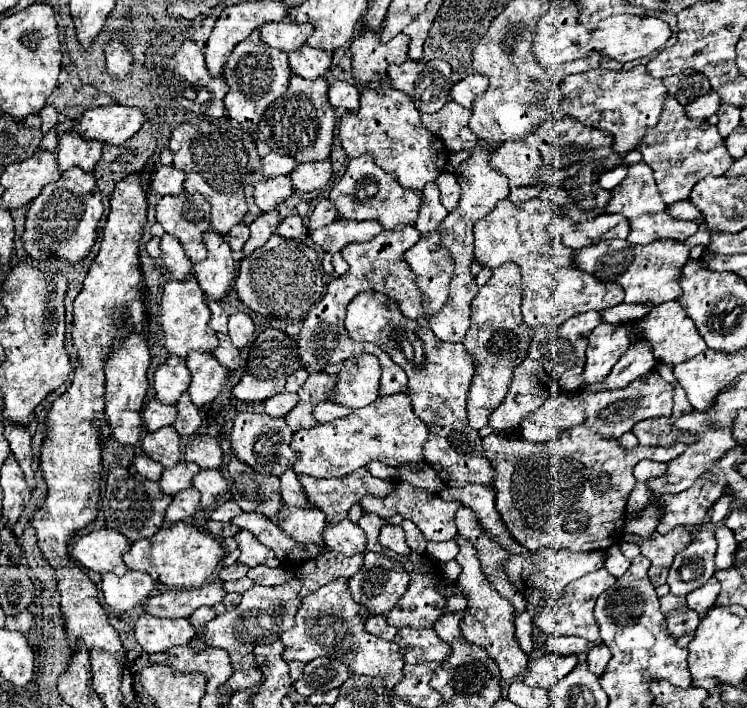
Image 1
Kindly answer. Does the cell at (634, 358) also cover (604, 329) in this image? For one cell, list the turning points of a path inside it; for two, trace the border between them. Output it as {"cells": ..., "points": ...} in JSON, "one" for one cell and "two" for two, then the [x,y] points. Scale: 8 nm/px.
{"cells":"two","points":[[584,385],[592,385],[596,382],[604,381],[604,378],[612,371],[614,364],[628,351],[629,345],[631,345],[631,338]]}

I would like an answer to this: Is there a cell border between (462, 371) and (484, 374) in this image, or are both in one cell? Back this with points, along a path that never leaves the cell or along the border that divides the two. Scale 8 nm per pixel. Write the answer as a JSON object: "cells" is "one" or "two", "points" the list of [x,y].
{"cells":"two","points":[[463,343],[466,347],[466,352],[474,361],[475,368],[467,395],[467,419],[468,424],[473,429],[479,430]]}

